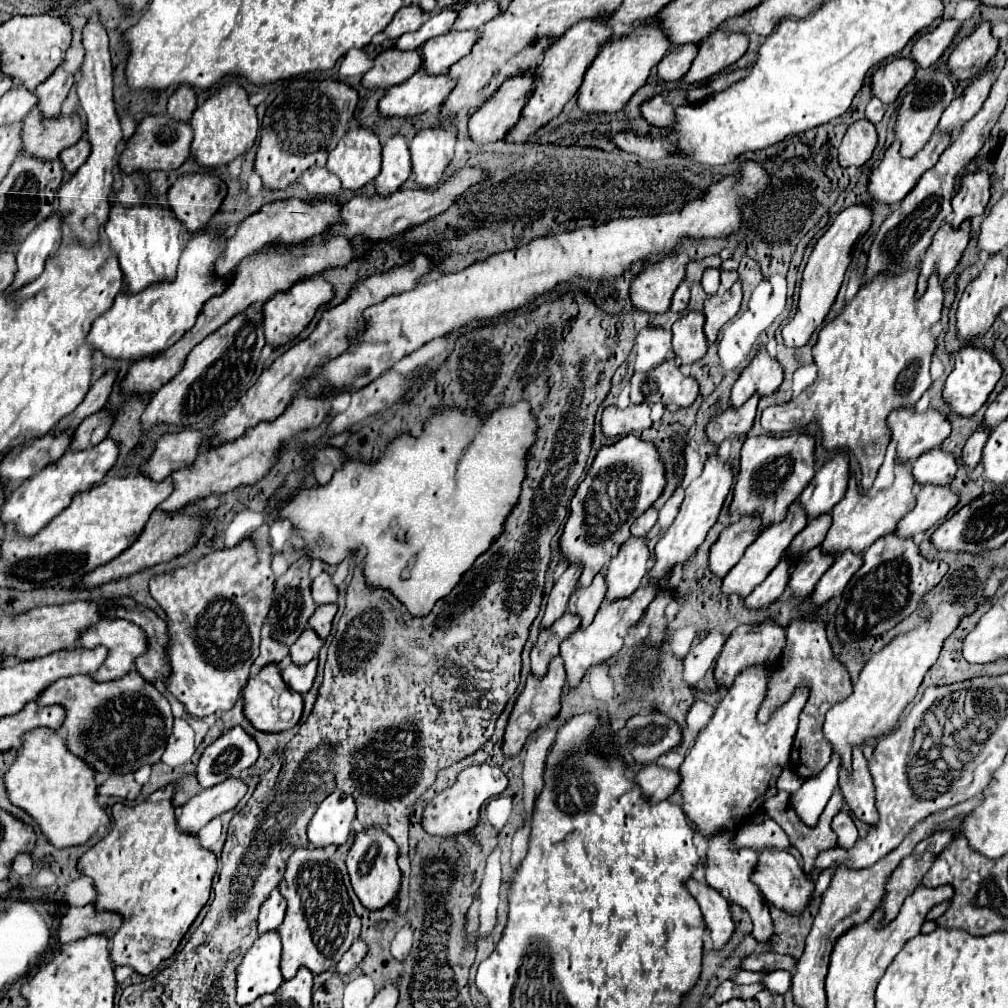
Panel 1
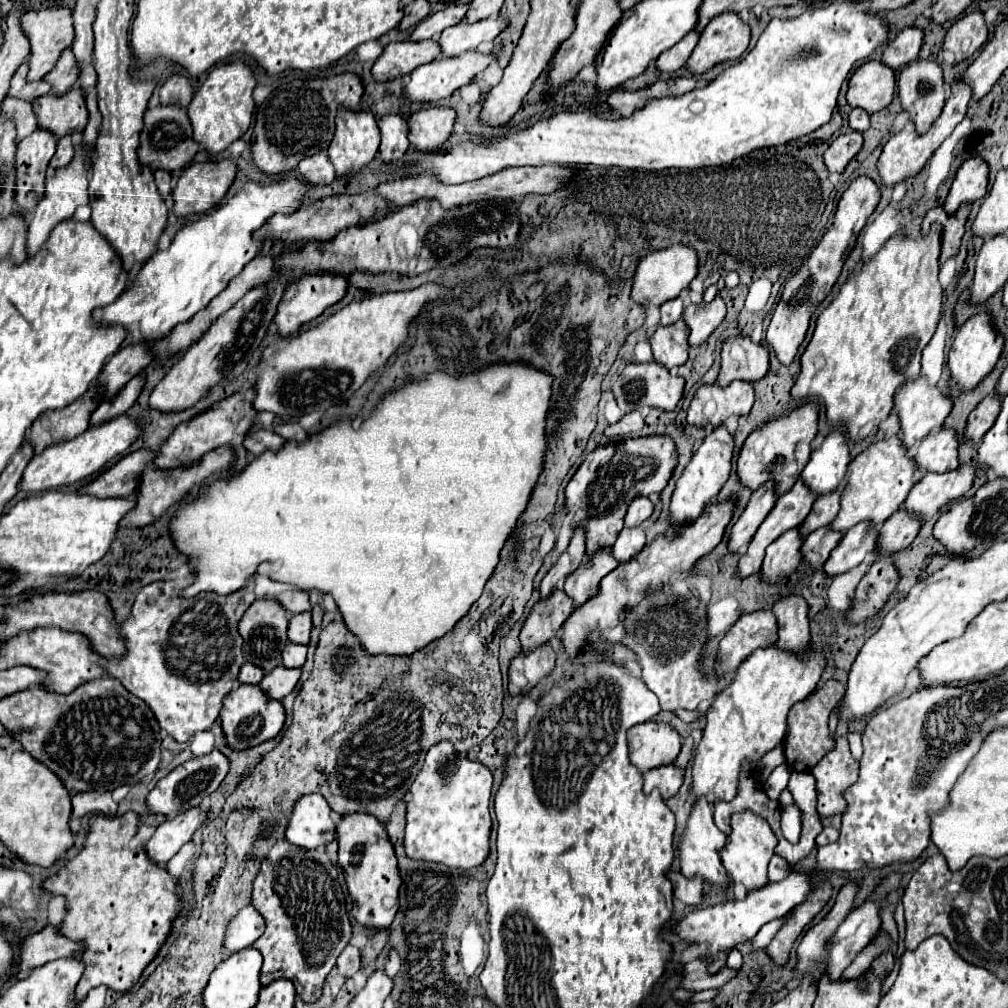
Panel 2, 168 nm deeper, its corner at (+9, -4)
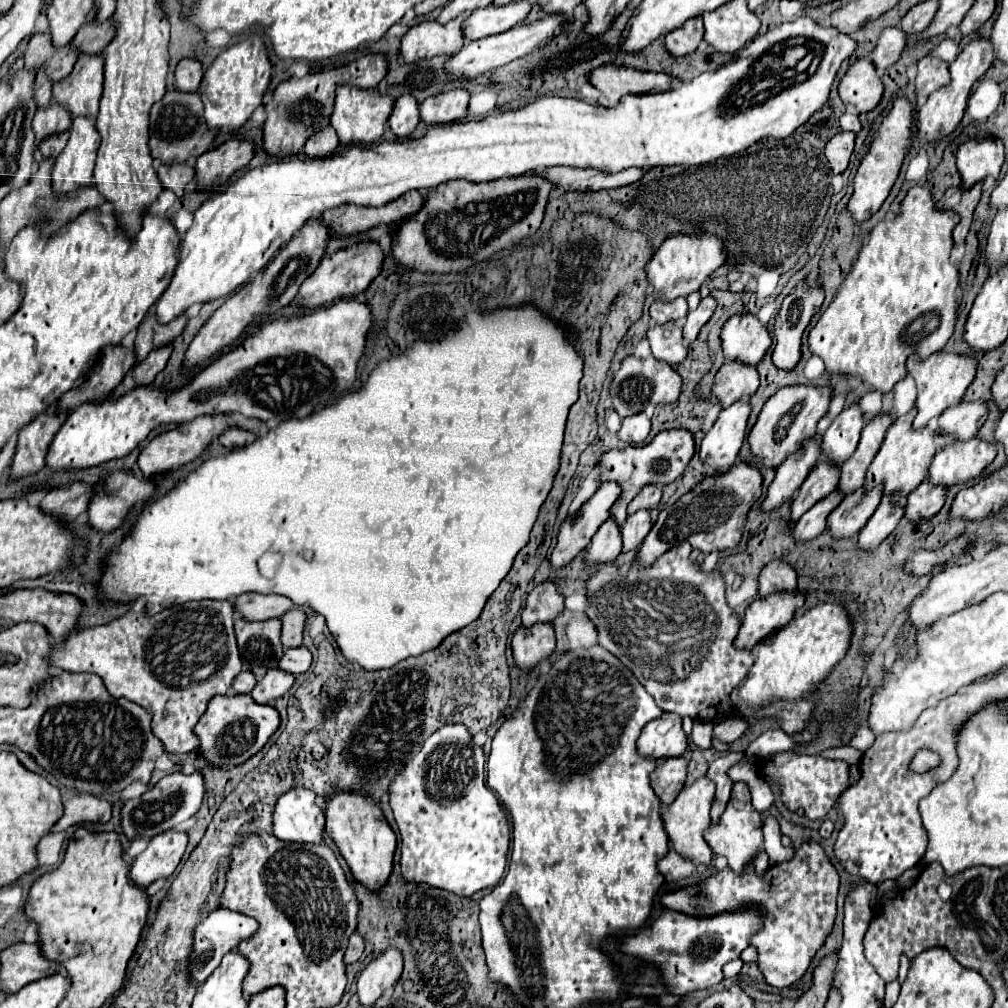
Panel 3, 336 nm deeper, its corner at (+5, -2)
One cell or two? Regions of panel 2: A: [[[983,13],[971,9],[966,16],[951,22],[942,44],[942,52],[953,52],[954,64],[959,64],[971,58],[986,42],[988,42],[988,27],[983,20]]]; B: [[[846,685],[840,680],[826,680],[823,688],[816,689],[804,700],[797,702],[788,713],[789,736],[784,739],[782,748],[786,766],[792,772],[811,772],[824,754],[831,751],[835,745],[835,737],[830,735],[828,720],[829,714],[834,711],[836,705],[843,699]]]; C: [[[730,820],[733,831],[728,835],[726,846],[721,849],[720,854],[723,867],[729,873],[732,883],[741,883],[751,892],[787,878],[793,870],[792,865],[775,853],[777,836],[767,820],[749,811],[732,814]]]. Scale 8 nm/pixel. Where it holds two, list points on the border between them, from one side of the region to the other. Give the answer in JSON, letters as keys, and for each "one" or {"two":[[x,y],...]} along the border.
{"A":"one","B":"one","C":{"two":[[774,852],[770,856],[766,867],[769,883]]}}

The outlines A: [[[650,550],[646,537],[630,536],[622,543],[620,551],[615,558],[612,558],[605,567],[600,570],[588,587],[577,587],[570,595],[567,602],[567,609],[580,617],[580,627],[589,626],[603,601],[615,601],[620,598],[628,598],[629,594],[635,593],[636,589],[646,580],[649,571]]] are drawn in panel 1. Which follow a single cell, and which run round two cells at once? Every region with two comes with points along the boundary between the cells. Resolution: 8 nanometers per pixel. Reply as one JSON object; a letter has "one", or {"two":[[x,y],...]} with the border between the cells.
{"A":{"two":[[605,569],[606,585],[605,600]]}}

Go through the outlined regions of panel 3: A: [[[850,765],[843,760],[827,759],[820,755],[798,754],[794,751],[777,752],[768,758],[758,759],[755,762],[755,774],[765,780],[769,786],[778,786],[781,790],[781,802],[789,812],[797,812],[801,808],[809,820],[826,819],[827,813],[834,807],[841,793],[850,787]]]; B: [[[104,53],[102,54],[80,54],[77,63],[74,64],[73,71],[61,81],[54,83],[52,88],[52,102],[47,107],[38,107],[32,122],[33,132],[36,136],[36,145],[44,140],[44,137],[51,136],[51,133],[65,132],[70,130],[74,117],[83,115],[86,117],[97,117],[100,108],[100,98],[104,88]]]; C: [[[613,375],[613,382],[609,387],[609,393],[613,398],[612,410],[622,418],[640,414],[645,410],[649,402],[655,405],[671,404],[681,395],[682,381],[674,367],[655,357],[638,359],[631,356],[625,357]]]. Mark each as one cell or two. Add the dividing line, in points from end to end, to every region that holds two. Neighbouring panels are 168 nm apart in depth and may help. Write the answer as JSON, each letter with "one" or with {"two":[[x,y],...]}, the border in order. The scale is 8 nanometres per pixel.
{"A":"one","B":{"two":[[52,101],[55,100],[62,103],[73,117]]},"C":"one"}

